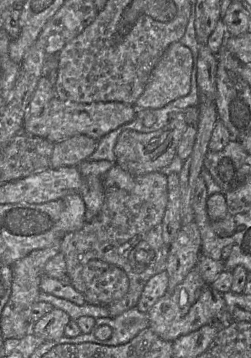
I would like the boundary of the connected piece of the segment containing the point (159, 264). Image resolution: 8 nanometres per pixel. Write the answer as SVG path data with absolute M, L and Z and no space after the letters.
M114 164L104 175L104 203L99 214L81 229L64 234L60 240L69 282L84 292L81 272L90 260L98 259L124 270L129 279L128 292L107 306L116 317L137 306L149 279L166 271L170 245L163 241L162 221L168 204L168 176L156 171L133 175Z

